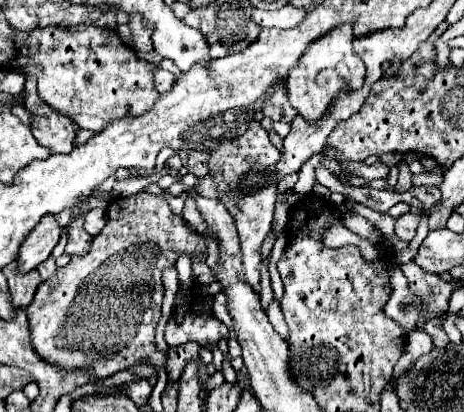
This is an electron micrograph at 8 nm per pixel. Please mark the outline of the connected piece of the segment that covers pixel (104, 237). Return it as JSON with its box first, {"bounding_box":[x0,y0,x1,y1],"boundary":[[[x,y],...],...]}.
{"bounding_box":[27,192,207,380],"boundary":[[[137,192],[127,198],[113,198],[107,206],[107,226],[93,238],[87,256],[71,256],[67,266],[57,268],[49,280],[39,284],[33,302],[27,306],[31,342],[39,358],[61,370],[87,370],[95,380],[97,376],[103,380],[125,370],[141,358],[149,358],[155,368],[165,366],[167,354],[155,348],[155,326],[161,316],[163,300],[161,274],[167,266],[175,264],[181,252],[189,252],[191,258],[197,258],[207,252],[207,246],[201,236],[185,228],[183,220],[171,212],[165,196]]]}

